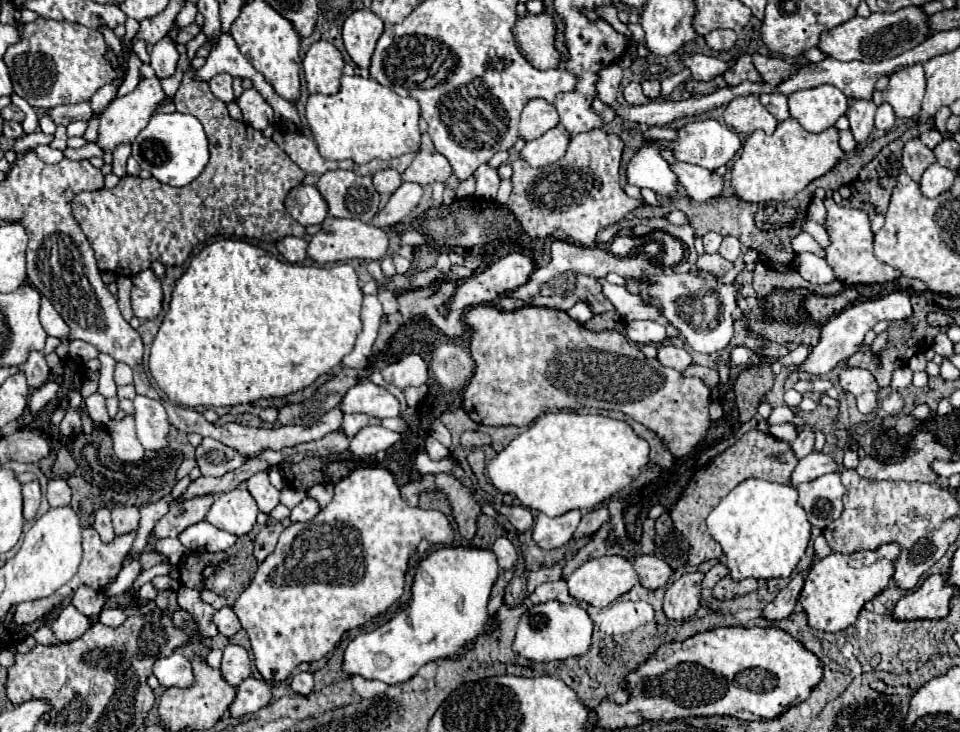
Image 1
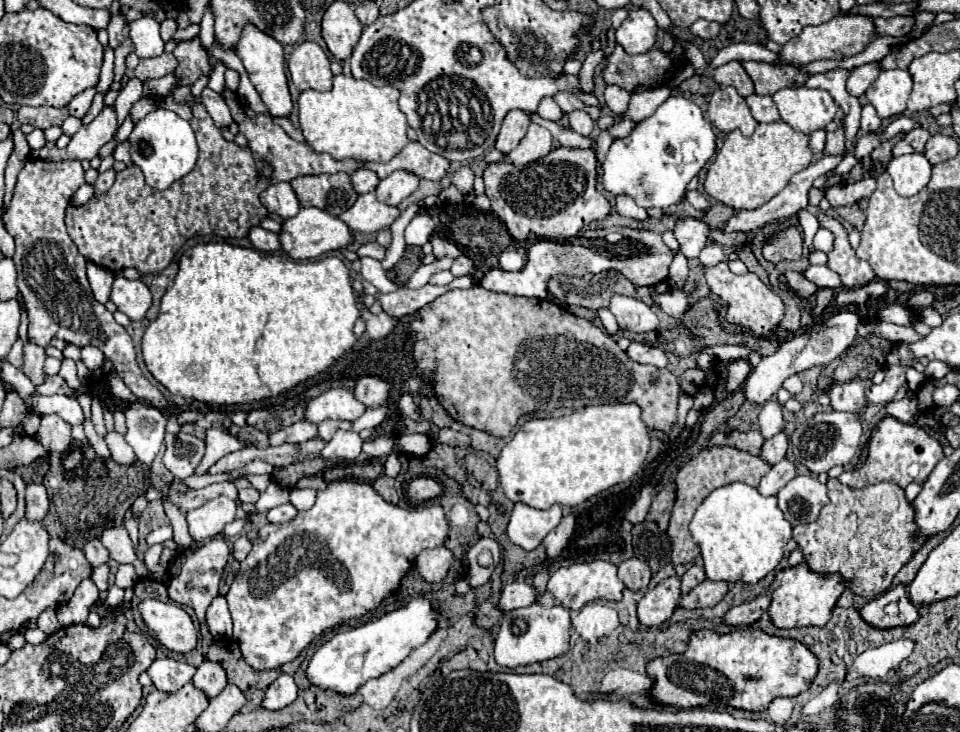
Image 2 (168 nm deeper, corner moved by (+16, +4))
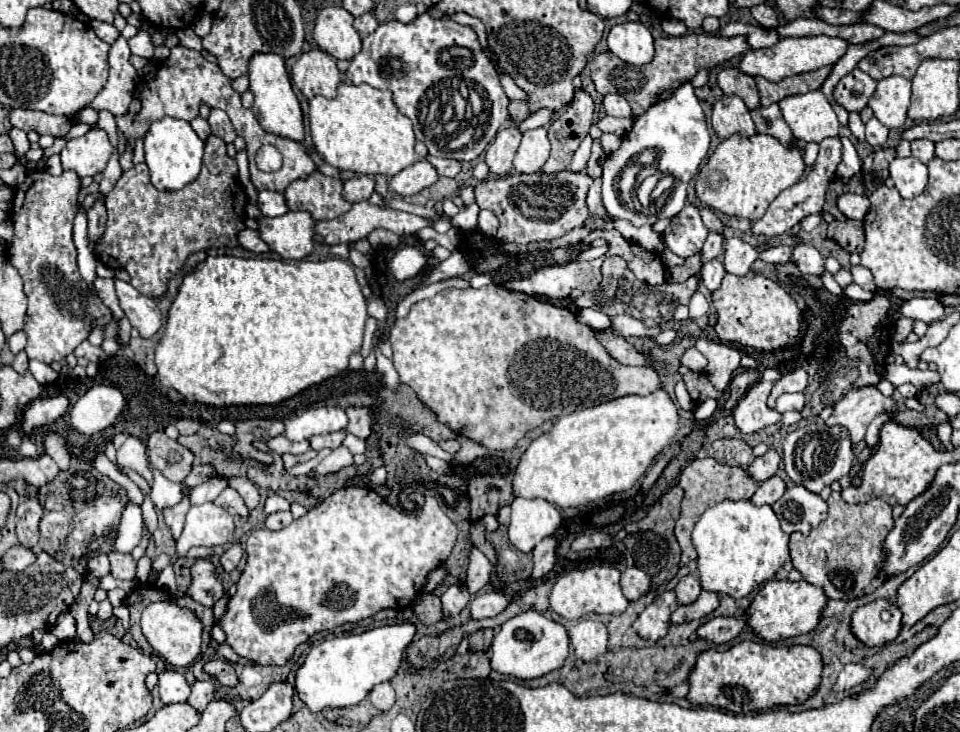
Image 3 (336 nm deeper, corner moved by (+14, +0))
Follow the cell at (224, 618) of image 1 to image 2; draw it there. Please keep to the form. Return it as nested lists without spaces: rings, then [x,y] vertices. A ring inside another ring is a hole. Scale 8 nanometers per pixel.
[[[216,596],[206,612],[208,628],[216,640],[232,638],[232,618],[228,612],[228,604],[224,596]]]

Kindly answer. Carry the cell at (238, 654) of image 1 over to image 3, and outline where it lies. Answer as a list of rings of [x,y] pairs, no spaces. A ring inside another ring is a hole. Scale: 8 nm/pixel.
[[[198,680],[192,686],[192,694],[188,696],[188,702],[202,712],[210,702],[214,700],[214,682],[212,680]]]

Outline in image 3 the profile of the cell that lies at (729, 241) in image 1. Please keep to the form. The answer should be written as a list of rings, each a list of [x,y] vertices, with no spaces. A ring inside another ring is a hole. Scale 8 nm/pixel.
[[[708,260],[708,262],[702,266],[700,276],[702,276],[702,282],[706,284],[706,288],[708,288],[710,292],[714,292],[714,290],[720,286],[724,272],[726,272],[726,270],[724,270],[724,266],[722,266],[720,260]]]

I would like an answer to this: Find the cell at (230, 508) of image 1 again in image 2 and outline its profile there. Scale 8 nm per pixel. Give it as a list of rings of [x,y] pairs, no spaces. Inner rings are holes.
[[[218,496],[206,502],[204,506],[186,512],[188,530],[196,542],[204,542],[216,534],[222,534],[224,526],[234,518],[236,518],[236,502],[226,496]]]

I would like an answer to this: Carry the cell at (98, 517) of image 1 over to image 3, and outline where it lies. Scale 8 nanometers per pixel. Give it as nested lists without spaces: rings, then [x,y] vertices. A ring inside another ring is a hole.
[[[96,554],[94,558],[88,560],[88,572],[102,578],[106,574],[110,574],[110,560],[106,554]]]

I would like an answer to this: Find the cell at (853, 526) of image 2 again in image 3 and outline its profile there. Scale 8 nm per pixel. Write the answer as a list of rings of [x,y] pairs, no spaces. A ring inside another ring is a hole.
[[[832,492],[828,498],[828,518],[810,530],[808,536],[800,532],[790,536],[790,558],[802,578],[824,588],[828,598],[854,600],[878,578],[886,560],[884,540],[892,528],[894,516],[888,502],[874,498],[864,504],[848,504],[840,492]]]

